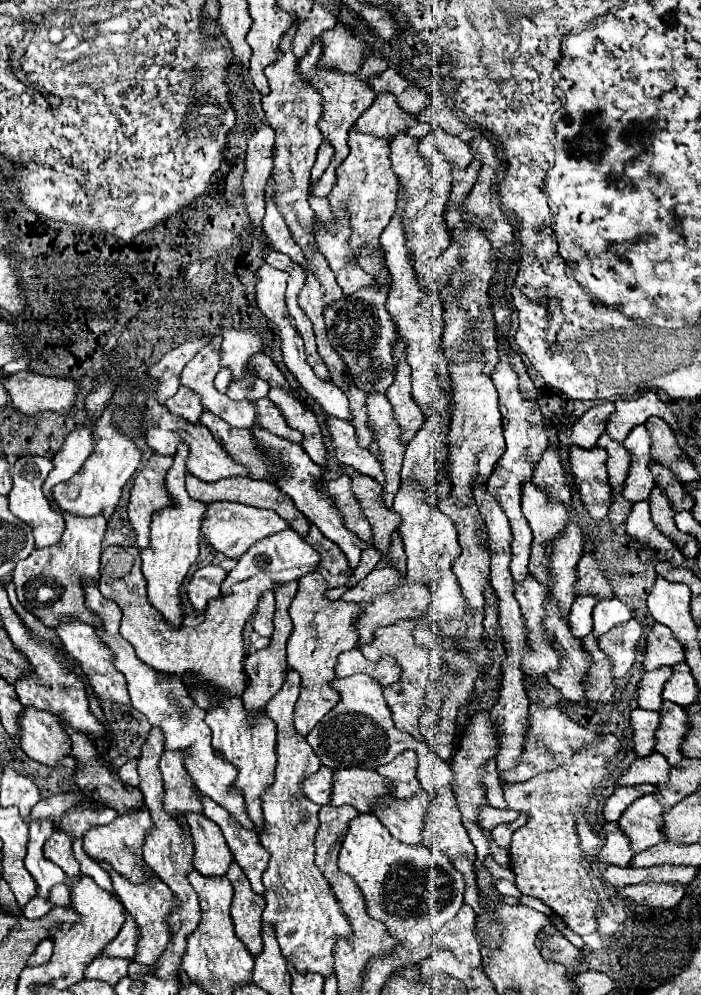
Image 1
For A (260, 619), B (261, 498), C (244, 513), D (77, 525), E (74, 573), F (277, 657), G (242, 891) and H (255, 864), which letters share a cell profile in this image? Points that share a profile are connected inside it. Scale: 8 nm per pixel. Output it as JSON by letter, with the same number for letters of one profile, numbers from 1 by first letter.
{"A":1,"B":2,"C":3,"D":4,"E":4,"F":5,"G":6,"H":7}

